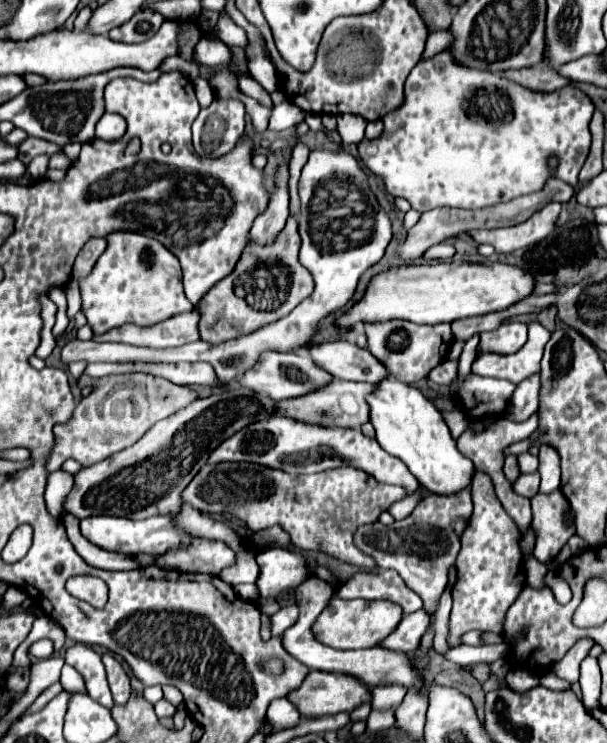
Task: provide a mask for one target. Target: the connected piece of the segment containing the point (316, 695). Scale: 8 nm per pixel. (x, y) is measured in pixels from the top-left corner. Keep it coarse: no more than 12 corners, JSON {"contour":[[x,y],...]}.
{"contour":[[310,671],[288,693],[302,717],[352,711],[370,701],[360,679]]}

